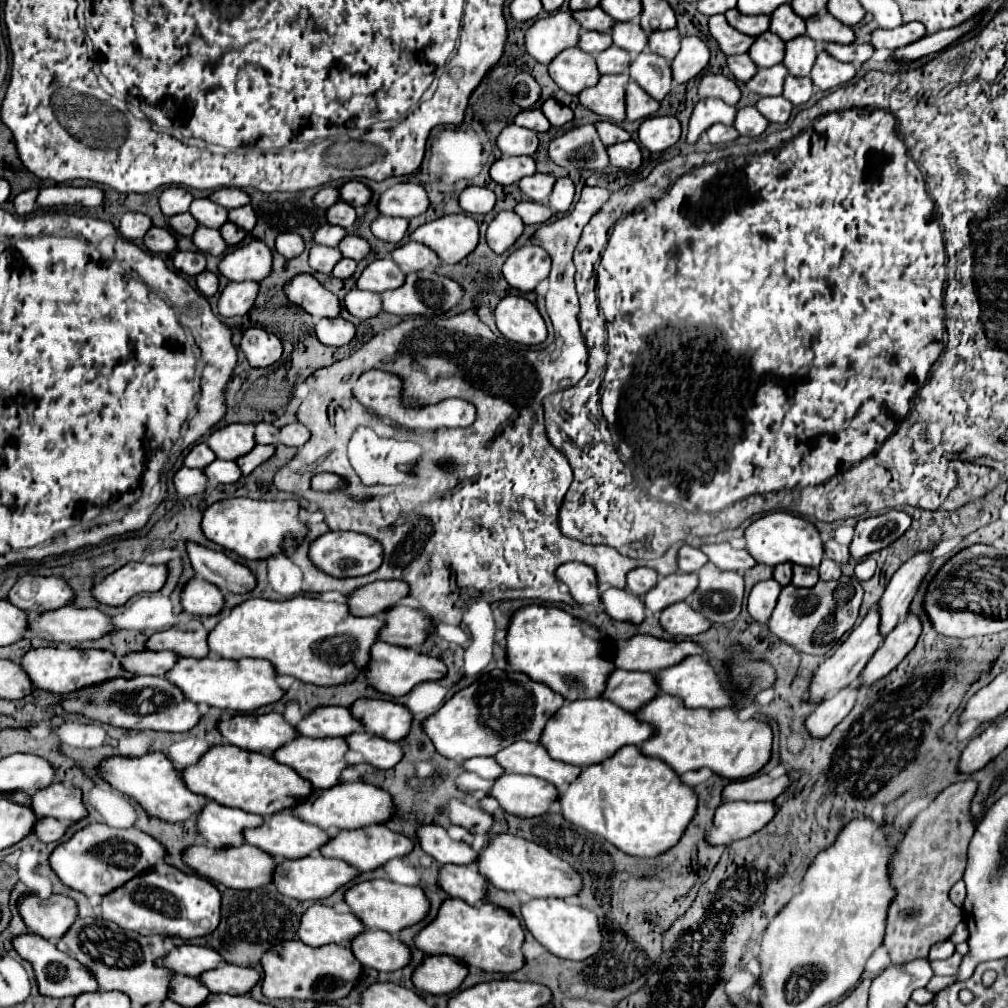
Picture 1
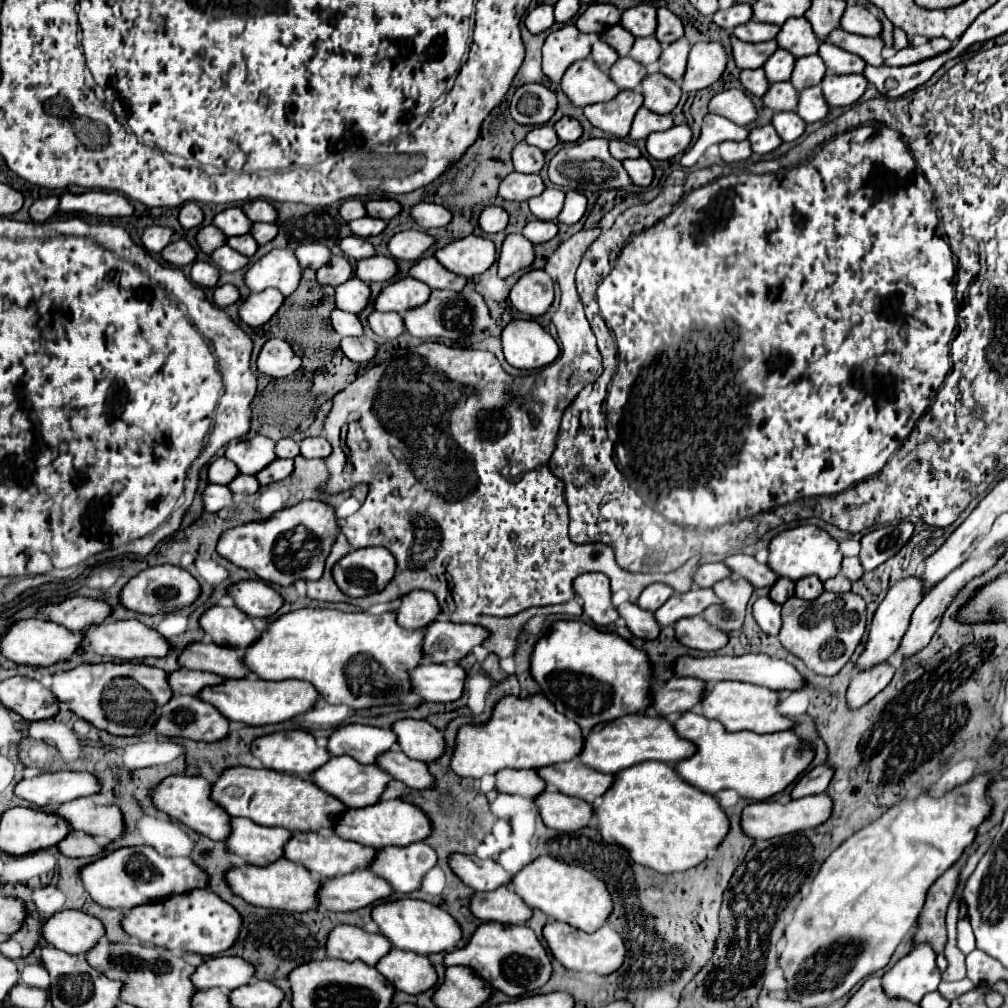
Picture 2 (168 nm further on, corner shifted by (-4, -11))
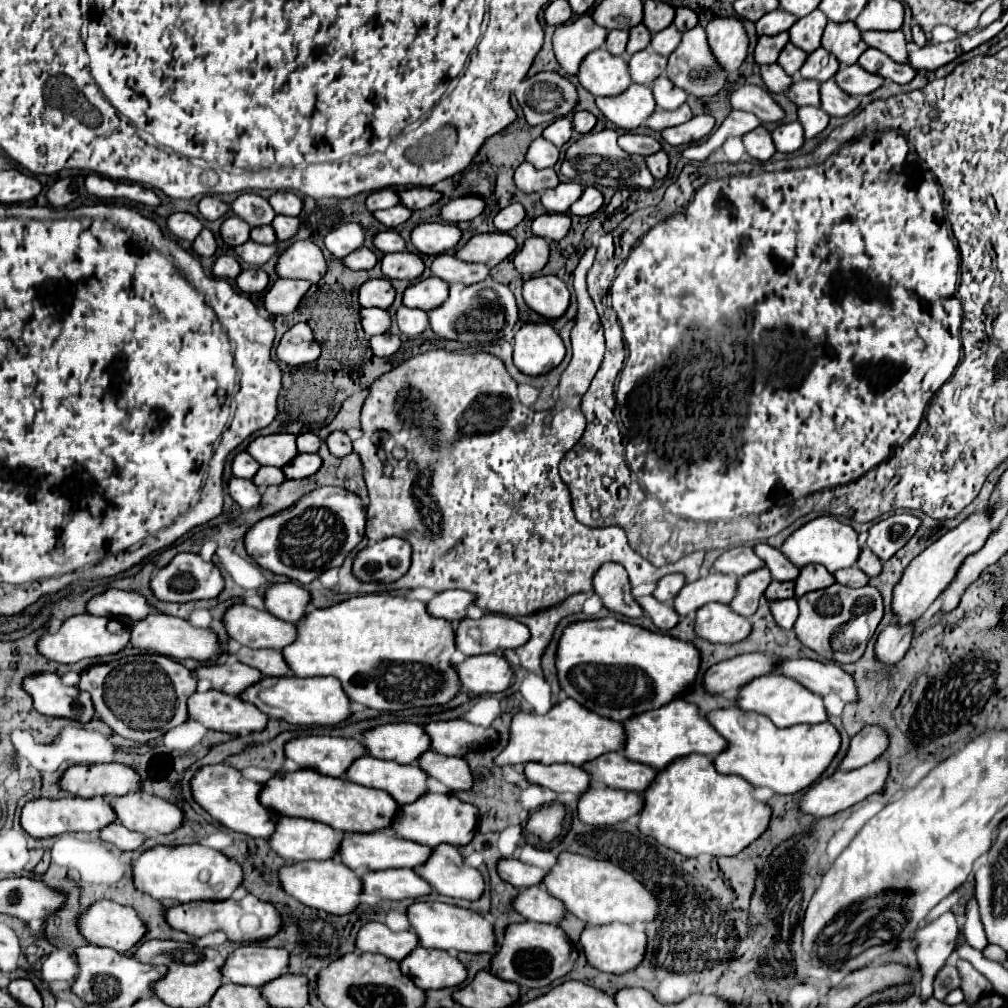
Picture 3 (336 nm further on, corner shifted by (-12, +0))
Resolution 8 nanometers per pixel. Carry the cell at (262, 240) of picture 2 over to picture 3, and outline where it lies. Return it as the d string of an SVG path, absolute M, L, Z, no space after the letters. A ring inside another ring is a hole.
M276 216L272 220L272 228L274 228L278 240L288 240L298 230L298 218L292 218L292 216Z

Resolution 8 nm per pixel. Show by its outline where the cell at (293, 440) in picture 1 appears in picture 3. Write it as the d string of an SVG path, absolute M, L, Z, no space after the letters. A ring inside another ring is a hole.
M332 432L328 438L326 438L326 444L328 444L328 450L334 454L334 456L346 456L352 452L352 442L350 438L346 436L346 432Z

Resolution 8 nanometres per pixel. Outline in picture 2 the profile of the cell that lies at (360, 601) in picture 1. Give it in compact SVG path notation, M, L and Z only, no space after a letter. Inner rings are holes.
M412 591L400 601L402 605L396 609L398 625L406 629L424 629L442 613L438 599L428 591Z

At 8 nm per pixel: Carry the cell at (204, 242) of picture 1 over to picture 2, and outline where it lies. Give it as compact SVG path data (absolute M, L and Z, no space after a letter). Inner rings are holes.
M228 245L216 249L216 251L212 253L212 259L214 259L214 263L216 263L220 269L224 269L224 271L228 271L228 273L240 271L240 269L244 269L244 267L250 263L248 257L244 257L242 253L230 249Z

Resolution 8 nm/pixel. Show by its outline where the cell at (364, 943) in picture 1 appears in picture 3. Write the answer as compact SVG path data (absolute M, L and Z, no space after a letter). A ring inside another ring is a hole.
M416 946L404 960L400 970L422 990L438 990L446 986L460 986L466 980L464 964L446 950L428 950Z

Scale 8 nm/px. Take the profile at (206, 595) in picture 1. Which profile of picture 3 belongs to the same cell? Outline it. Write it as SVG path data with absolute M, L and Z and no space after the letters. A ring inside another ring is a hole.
M234 604L224 614L228 636L240 646L282 650L296 638L296 626L248 604Z

